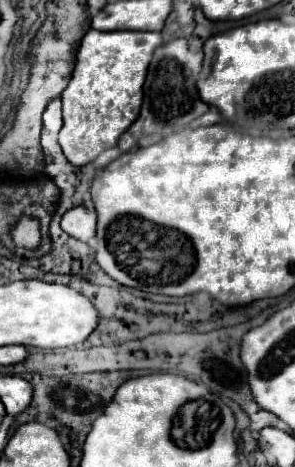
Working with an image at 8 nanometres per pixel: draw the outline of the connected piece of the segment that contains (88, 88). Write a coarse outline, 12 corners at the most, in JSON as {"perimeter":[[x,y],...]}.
{"perimeter":[[90,30],[58,142],[86,166],[138,118],[160,32]]}

